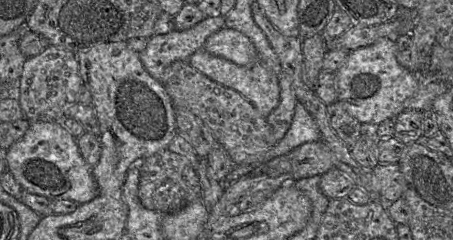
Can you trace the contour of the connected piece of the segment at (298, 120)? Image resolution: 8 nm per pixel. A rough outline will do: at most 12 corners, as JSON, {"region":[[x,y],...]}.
{"region":[[297,102],[290,129],[263,156],[267,162],[320,140],[316,121]]}

